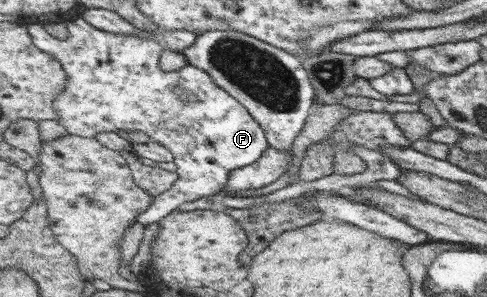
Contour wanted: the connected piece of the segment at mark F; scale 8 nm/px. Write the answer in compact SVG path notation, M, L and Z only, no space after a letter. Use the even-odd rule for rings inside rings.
M82 16L66 21L65 26L69 34L64 40L51 36L41 23L28 23L27 30L34 43L43 52L56 55L67 71L66 89L54 105L58 109L58 121L66 127L68 134L97 139L100 132L139 131L167 146L175 154L174 163L176 172L180 175L179 180L171 190L155 197L151 206L138 216L138 221L145 226L145 236L137 256L128 265L134 275L151 260L150 244L159 232L158 221L172 212L246 209L309 196L316 192L337 192L347 186L363 188L379 180L395 181L400 176L400 169L378 150L351 147L350 150L366 164L362 173L331 174L313 182L292 182L280 190L255 198L216 195L225 190L233 171L259 161L270 144L264 128L253 118L252 112L217 83L215 90L205 90L205 96L199 100L201 106L197 104L189 112L189 98L183 98L183 90L179 89L181 72L165 72L160 60L165 50L181 52L191 46L198 35L190 30L164 29L152 31L150 36L115 34L92 25Z

